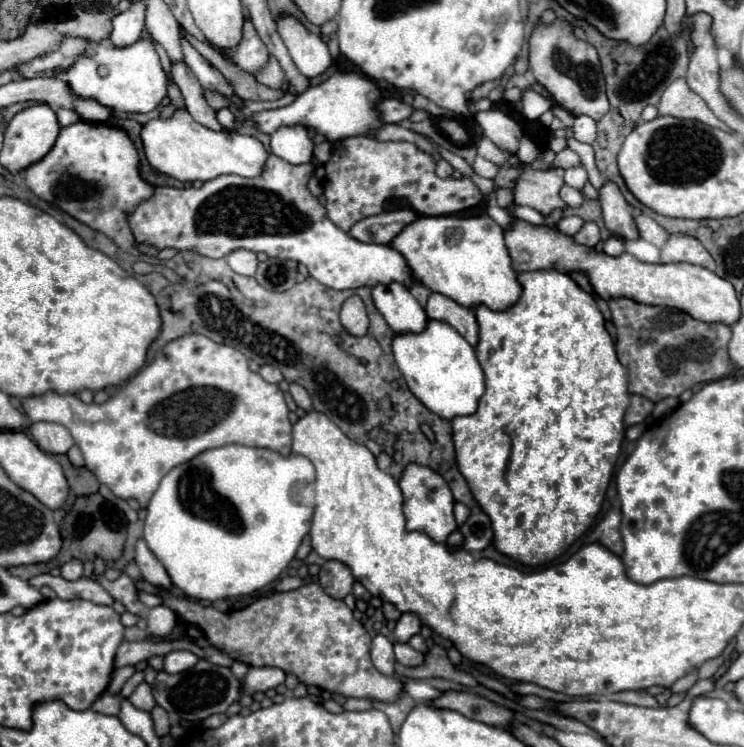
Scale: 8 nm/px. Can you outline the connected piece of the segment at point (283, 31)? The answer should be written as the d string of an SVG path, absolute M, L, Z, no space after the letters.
M284 14L278 18L276 24L278 34L282 36L294 64L306 78L320 76L332 64L326 42L322 42L320 36L308 32L298 18Z

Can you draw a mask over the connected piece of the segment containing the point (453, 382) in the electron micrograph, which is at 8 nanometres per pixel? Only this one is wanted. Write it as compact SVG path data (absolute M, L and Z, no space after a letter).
M428 320L426 328L418 334L394 334L392 352L410 392L428 410L446 420L476 412L478 400L484 394L484 374L474 348L450 324Z

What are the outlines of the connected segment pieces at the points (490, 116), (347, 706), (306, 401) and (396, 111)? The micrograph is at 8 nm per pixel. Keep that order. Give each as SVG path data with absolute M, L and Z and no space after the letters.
M498 108L476 112L474 118L476 118L478 126L482 128L484 136L490 138L496 146L500 146L512 154L518 150L518 142L522 138L522 128L518 126L518 122L514 118L510 118L508 114L504 114Z
M348 698L344 702L344 710L370 710L372 702L366 698Z
M290 384L290 394L292 394L292 398L294 398L294 402L300 406L300 408L304 408L306 412L312 408L312 400L310 400L310 396L308 396L308 392L300 386L300 384Z
M386 98L382 100L378 106L376 106L380 118L386 122L386 124L400 124L402 120L410 118L410 114L414 112L414 108L410 104L404 104L402 100L396 100L396 98Z

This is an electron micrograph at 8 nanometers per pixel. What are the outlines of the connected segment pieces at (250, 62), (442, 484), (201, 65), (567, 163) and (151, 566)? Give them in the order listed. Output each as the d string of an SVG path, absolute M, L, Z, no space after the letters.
M250 20L244 22L240 44L236 48L222 50L222 54L228 60L232 60L238 68L242 68L244 72L250 72L250 74L256 74L258 70L262 70L268 64L268 56L270 56L266 44L260 40L260 36L254 30Z
M408 464L398 480L398 486L404 494L404 516L406 516L406 528L412 530L420 530L424 534L428 534L434 542L446 542L446 538L458 528L456 520L454 520L454 498L452 492L448 488L448 482L434 472L428 466L420 466L420 464Z
M180 36L180 38L182 38L180 44L182 44L184 62L186 62L188 68L194 72L194 76L198 78L198 82L202 84L202 88L218 90L218 92L224 94L224 96L232 96L234 90L232 90L232 86L224 80L224 76L222 76L206 58L202 58L202 56L198 54L198 50L194 50L184 36Z
M564 148L562 152L558 152L558 154L556 154L554 166L560 166L560 168L572 168L572 166L580 166L580 158L578 158L578 154L574 154L570 148Z
M144 540L136 542L136 558L134 560L136 560L136 564L138 564L140 572L142 572L142 578L148 580L152 586L156 586L156 588L168 588L172 584L170 576L164 570L164 566L150 552L150 548L146 546Z

